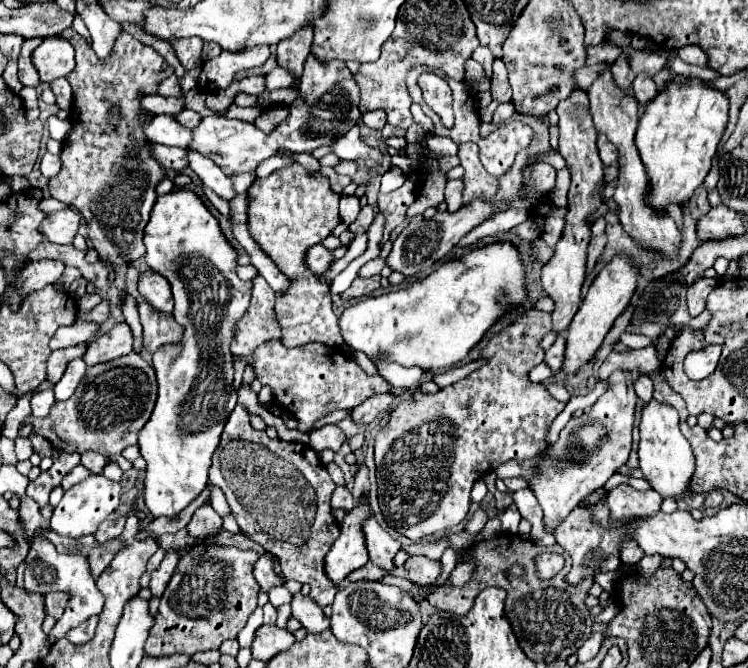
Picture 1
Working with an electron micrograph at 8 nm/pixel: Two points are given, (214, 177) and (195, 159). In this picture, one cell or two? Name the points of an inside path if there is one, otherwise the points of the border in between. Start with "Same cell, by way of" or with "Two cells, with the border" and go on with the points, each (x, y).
Same cell, by way of (205, 169)

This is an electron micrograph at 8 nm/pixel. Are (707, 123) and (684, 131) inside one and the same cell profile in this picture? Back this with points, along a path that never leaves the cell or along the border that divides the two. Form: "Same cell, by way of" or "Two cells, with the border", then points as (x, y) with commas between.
Same cell, by way of (697, 126)

